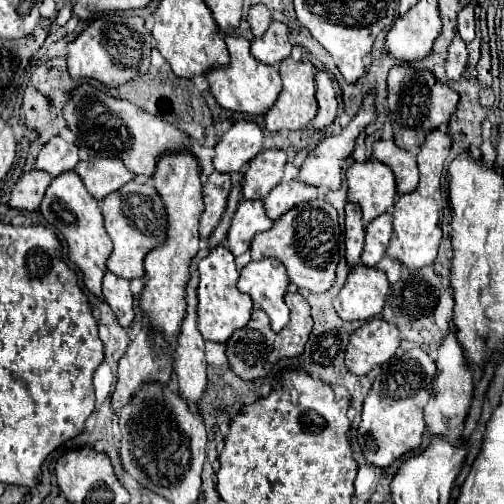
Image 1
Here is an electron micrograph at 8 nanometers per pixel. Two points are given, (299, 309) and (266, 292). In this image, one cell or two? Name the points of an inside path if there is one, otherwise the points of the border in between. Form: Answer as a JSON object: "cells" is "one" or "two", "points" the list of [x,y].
{"cells":"two","points":[[256,308],[260,308],[270,318],[272,329],[275,332],[280,332],[288,324],[289,321],[289,309],[285,302],[285,296],[287,292]]}

